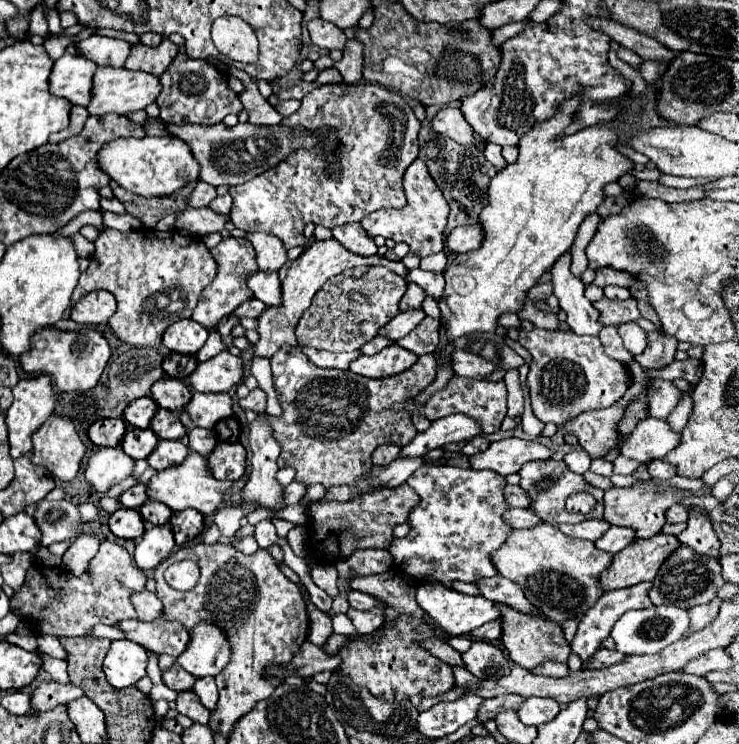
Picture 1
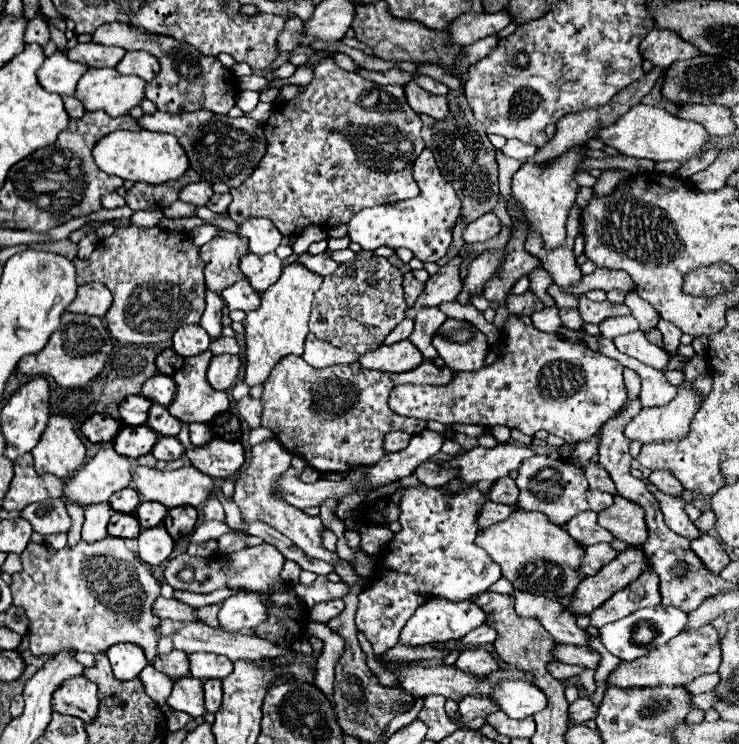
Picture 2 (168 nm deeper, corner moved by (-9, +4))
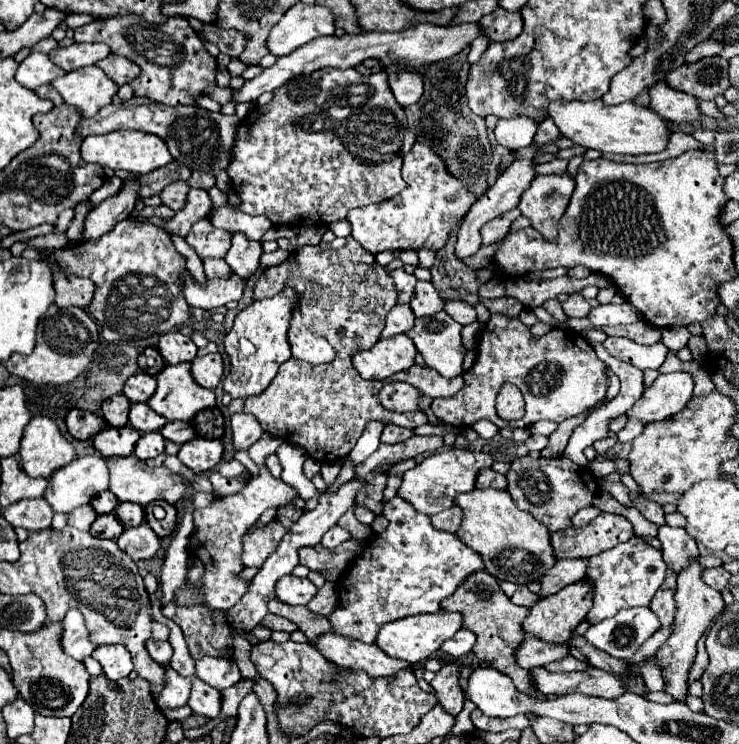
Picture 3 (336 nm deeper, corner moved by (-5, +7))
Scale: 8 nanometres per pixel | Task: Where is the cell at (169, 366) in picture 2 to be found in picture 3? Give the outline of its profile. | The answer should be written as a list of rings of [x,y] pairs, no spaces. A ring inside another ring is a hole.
[[[145,348],[141,352],[141,356],[137,358],[137,364],[139,364],[139,370],[143,370],[145,374],[151,374],[151,376],[157,376],[165,368],[163,358],[157,348]]]

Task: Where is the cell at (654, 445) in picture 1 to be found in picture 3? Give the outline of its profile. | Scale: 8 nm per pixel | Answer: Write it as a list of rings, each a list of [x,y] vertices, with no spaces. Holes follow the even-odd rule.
[[[689,372],[659,374],[657,380],[645,388],[641,400],[627,412],[629,418],[641,422],[667,420],[681,412],[693,394],[693,378]]]

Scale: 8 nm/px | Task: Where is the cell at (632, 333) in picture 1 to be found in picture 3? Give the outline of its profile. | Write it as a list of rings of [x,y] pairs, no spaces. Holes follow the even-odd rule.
[[[609,336],[605,340],[605,348],[611,352],[611,356],[615,356],[621,362],[629,362],[639,370],[647,370],[647,368],[659,368],[665,362],[667,356],[667,348],[663,346],[663,342],[659,341],[653,346],[641,346],[629,338],[617,338],[617,336]]]

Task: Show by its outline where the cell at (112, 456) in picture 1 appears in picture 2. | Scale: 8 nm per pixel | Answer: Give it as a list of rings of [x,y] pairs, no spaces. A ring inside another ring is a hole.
[[[113,447],[101,449],[83,469],[71,477],[63,495],[83,507],[105,503],[113,493],[131,485],[131,459],[117,455]]]

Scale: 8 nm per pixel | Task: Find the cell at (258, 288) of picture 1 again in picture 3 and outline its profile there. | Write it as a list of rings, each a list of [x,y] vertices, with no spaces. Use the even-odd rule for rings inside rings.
[[[233,232],[231,248],[225,256],[225,262],[241,278],[249,278],[259,270],[259,256],[263,254],[261,242],[249,240],[243,232]]]

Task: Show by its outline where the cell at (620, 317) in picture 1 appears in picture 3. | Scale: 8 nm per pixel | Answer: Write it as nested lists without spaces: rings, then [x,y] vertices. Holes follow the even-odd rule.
[[[575,292],[575,294],[569,294],[569,298],[561,304],[561,308],[571,318],[585,318],[589,314],[589,310],[595,308],[597,304],[599,304],[597,300],[587,300],[579,292]]]

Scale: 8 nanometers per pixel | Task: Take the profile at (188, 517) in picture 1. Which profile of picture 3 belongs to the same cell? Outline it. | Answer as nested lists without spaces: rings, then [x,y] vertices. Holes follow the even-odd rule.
[[[153,502],[153,504],[145,506],[145,522],[151,526],[151,530],[153,530],[159,538],[165,538],[165,536],[169,536],[169,534],[175,530],[175,526],[177,526],[177,512],[175,512],[175,508],[173,508],[171,504],[167,504],[167,502]],[[155,504],[159,504],[159,506],[165,508],[167,516],[165,516],[163,520],[155,520],[155,518],[153,518],[153,512],[151,512],[151,510],[153,510]]]

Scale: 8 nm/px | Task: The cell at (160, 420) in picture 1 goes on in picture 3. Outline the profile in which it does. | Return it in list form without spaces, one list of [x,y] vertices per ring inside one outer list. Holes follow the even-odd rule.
[[[131,404],[129,408],[129,426],[135,428],[137,432],[157,432],[161,426],[165,426],[165,418],[153,412],[147,404]]]

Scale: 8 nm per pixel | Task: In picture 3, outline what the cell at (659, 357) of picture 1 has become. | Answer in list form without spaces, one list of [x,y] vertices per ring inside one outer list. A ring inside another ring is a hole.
[[[639,320],[629,326],[609,326],[609,330],[603,330],[603,332],[607,332],[609,336],[627,336],[627,338],[635,340],[637,344],[647,344],[647,346],[661,340],[659,328],[653,328],[645,320]]]

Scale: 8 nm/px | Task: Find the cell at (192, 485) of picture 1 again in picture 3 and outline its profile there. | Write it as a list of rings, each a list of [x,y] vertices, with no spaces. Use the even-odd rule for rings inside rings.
[[[129,454],[125,458],[111,456],[111,458],[107,458],[107,464],[109,464],[109,490],[117,496],[119,502],[133,502],[133,504],[147,506],[153,500],[165,500],[169,504],[175,504],[185,496],[187,482],[181,476],[167,470],[165,466],[149,468],[143,460],[139,460],[133,454]]]

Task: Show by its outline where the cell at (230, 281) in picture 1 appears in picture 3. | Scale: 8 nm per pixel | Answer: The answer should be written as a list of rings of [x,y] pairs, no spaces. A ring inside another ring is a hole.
[[[207,218],[197,220],[193,224],[191,232],[187,234],[187,244],[193,246],[193,250],[201,258],[223,258],[231,244],[231,234],[219,228],[213,228]]]

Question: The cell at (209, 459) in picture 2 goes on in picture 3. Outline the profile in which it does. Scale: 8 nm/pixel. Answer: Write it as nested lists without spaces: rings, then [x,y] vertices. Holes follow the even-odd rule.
[[[197,436],[181,446],[177,458],[195,474],[201,474],[213,470],[221,462],[221,454],[223,454],[221,440],[203,440]]]

